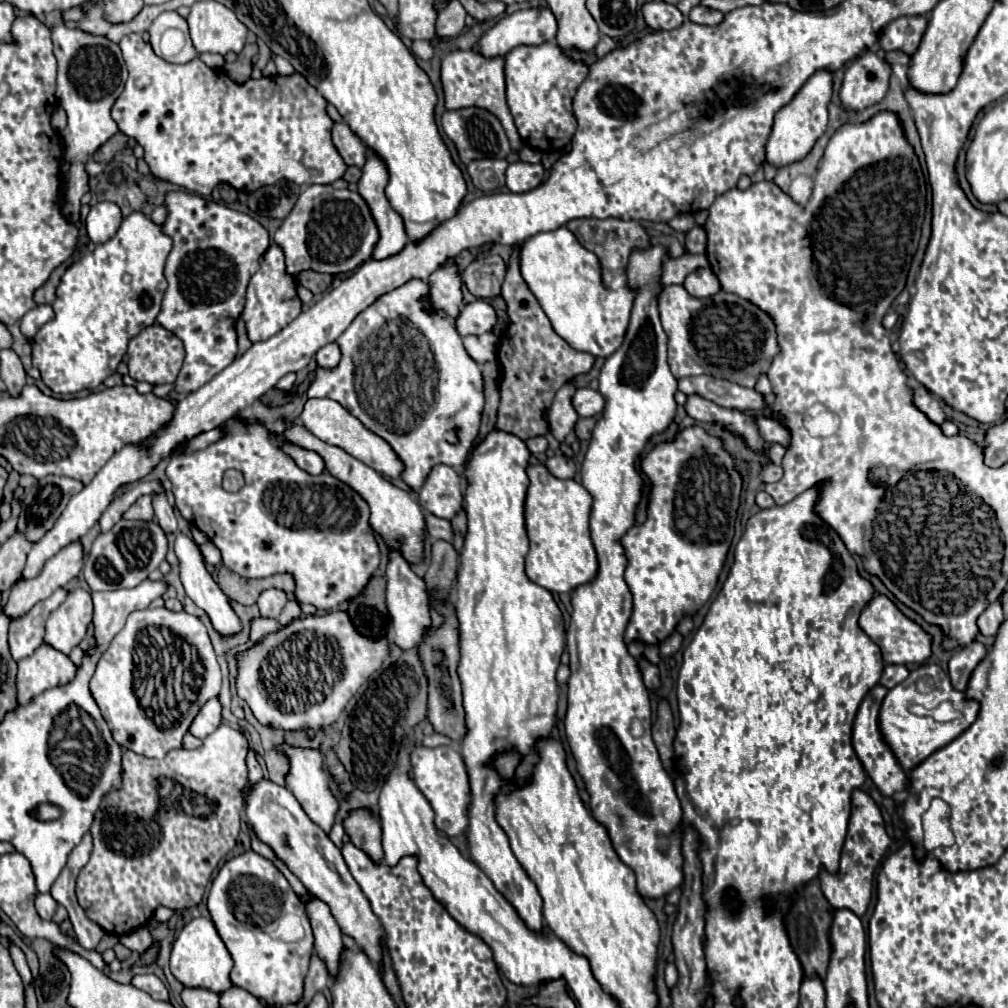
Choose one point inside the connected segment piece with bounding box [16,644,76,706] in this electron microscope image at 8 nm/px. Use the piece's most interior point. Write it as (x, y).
(46, 668)

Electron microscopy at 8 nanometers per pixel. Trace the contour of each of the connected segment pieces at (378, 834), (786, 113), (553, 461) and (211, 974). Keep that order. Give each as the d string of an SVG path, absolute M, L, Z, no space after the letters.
M358 810L354 812L348 820L344 820L346 834L352 838L354 846L360 846L374 862L382 862L384 852L382 852L382 830L380 822L372 812L368 810Z
M826 68L814 72L806 84L800 88L800 92L794 96L794 100L784 106L776 118L774 118L774 128L766 144L766 160L774 166L784 166L796 160L802 160L814 146L814 142L826 132L828 124L828 104L832 100L832 90L834 86L834 74Z
M552 456L546 462L546 468L556 476L556 478L574 478L576 466L572 460L564 458L564 456Z
M194 918L188 922L178 938L172 944L170 954L170 970L176 976L178 982L182 982L186 988L208 988L216 994L232 988L230 970L232 970L232 956L226 950L222 938L218 936L218 930L210 918Z

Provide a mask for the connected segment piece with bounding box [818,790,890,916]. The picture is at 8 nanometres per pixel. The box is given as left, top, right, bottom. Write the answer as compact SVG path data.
M854 790L850 828L848 828L844 850L842 850L842 858L840 858L840 870L838 874L832 874L823 869L818 877L824 896L834 908L848 908L858 916L866 912L870 896L872 896L874 870L878 862L884 858L888 844L890 844L890 838L884 830L884 820L876 802L866 792Z

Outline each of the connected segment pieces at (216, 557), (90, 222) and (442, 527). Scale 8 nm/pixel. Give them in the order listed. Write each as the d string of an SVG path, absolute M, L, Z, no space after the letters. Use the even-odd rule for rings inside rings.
M206 542L206 544L202 544L200 546L200 550L202 550L202 554L204 554L204 560L208 562L208 564L212 564L212 566L218 566L220 562L222 562L222 558L220 558L220 550L212 544L212 542Z
M98 202L90 208L86 216L86 232L94 244L106 242L116 234L116 226L120 226L122 212L114 202Z
M424 512L424 516L426 516L426 526L428 526L428 532L430 532L432 538L452 542L452 538L454 538L454 530L452 530L452 526L450 526L448 520L438 518L438 516L430 514L430 512Z

